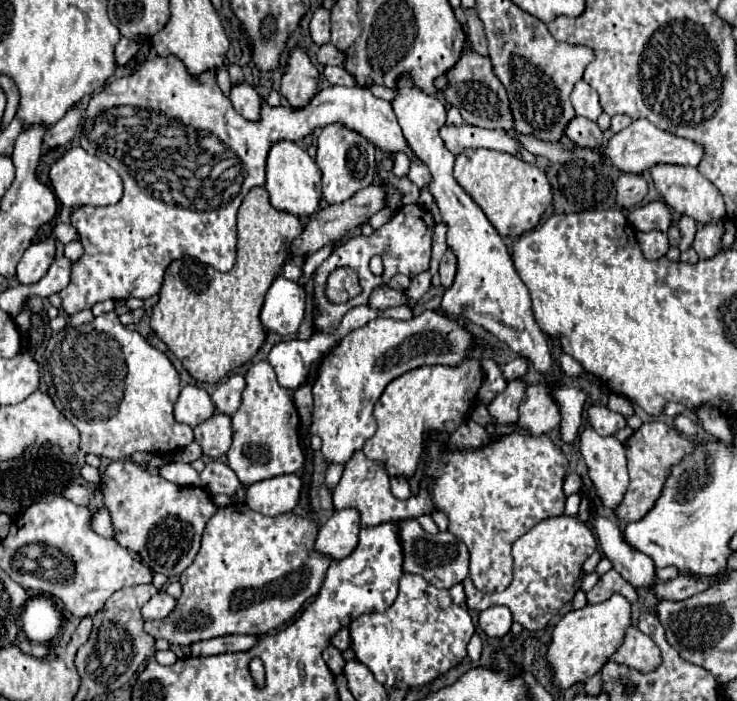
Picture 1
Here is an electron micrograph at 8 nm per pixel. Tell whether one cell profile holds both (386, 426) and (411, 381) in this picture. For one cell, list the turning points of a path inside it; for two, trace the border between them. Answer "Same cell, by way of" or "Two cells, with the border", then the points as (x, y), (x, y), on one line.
Same cell, by way of (413, 415)

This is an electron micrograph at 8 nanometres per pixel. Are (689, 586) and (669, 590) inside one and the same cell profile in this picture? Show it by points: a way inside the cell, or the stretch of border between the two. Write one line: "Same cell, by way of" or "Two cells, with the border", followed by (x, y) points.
Same cell, by way of (686, 583)

